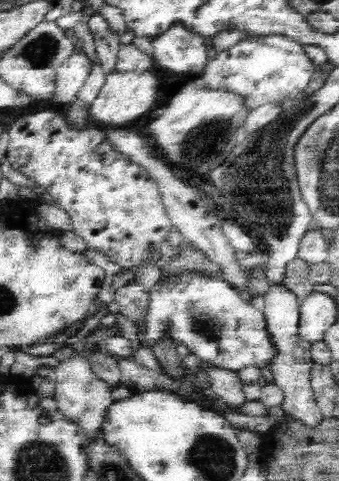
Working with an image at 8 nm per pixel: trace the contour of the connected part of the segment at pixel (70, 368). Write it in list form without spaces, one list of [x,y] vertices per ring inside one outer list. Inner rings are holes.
[[[71,356],[64,360],[63,366],[59,368],[53,375],[55,391],[53,394],[54,401],[58,411],[71,422],[82,426],[87,439],[89,436],[95,436],[97,429],[105,421],[109,406],[114,404],[111,390],[106,382],[99,380],[90,369],[88,359],[85,357]]]

